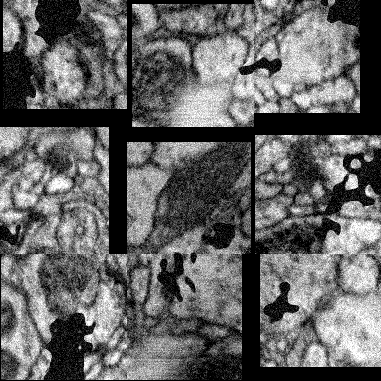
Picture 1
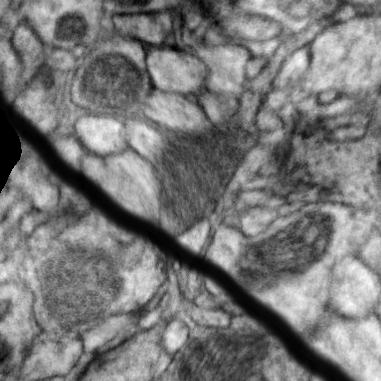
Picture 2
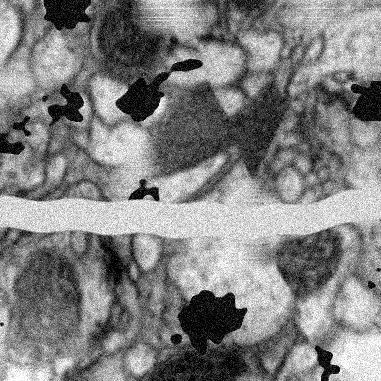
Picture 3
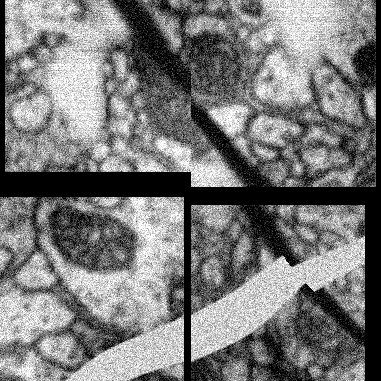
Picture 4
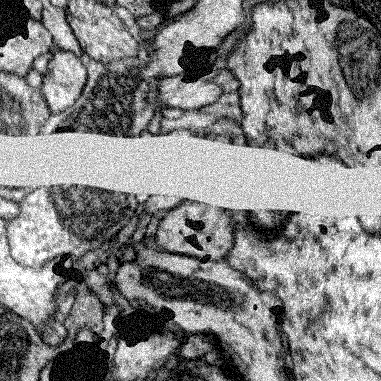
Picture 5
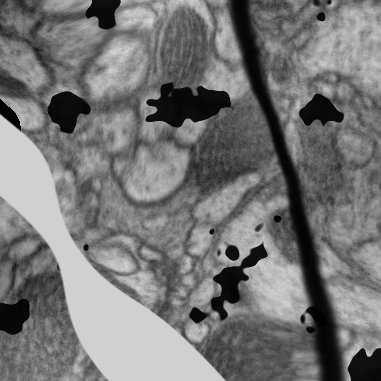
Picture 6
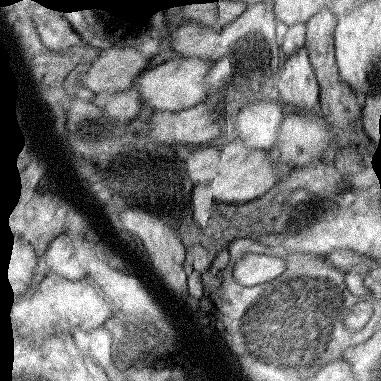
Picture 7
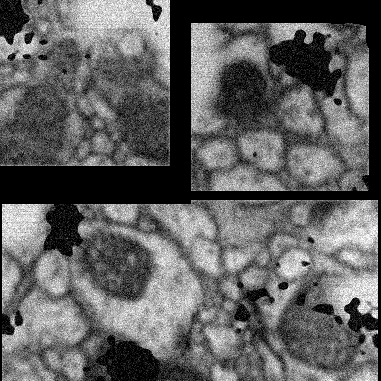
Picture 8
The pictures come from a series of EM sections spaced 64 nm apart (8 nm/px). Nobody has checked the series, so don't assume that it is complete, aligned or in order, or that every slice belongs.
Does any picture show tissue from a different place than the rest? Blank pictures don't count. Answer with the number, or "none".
5

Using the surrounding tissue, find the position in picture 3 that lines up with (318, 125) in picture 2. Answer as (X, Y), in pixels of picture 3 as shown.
(337, 97)

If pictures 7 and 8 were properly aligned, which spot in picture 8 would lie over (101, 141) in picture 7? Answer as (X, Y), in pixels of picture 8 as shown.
(113, 80)

